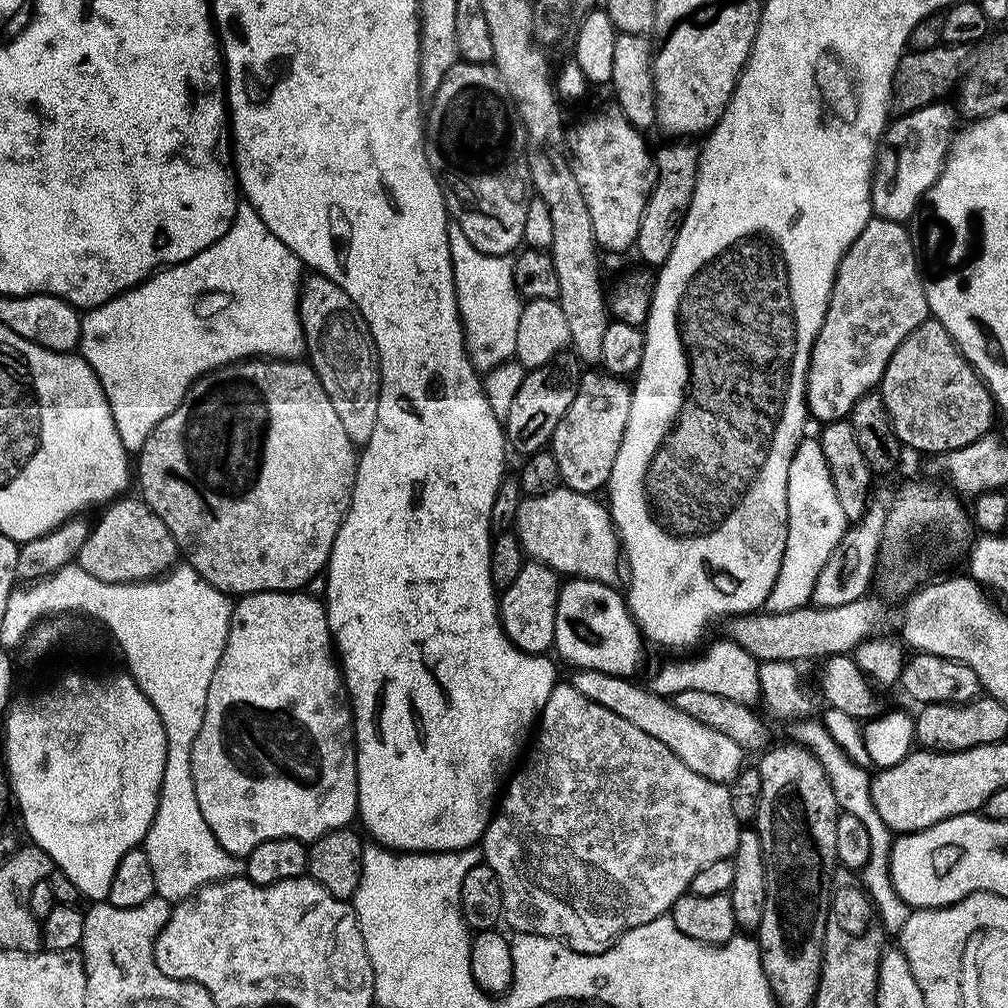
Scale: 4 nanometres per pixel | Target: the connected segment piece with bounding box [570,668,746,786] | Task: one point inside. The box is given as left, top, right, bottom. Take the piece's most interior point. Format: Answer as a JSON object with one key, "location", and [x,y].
{"location":[707,751]}

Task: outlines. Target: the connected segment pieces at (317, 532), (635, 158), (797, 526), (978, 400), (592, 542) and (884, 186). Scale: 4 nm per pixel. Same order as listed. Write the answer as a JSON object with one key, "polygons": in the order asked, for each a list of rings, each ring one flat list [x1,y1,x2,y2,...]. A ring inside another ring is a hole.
{"polygons":[[[249,358,237,360,234,364,224,364,205,376,200,376,188,388,182,402,146,438,138,459,134,464,134,480,140,483,139,499,146,501,150,510,166,522,166,530,174,534,179,555,186,559,187,567,206,578,210,586,232,598,249,596,255,592,294,592,308,586,316,575,328,567,328,559,334,546,334,538,342,526,344,516,352,501,352,491,356,481,358,448,346,434,342,421,338,418,334,405,327,397,312,365,300,360,278,360,275,358]],[[609,106,582,119,570,132,570,159,574,182,582,192,590,214,593,241,601,248,622,250,626,233,631,233,643,212,641,197,634,192,649,193,656,185,655,159,643,138,645,136,624,116],[626,192,632,192,626,195]],[[804,438,797,446,789,468,788,508,789,534,780,573,768,596,766,608,770,612,798,610,811,601,819,572,840,547,844,532,850,527,842,502,838,502,838,490,834,490,830,466,826,466,826,454,822,454,819,439]],[[931,318,924,320,922,326,918,326,914,329,913,332,904,339,902,346,898,346,898,350,894,350,894,354,886,366,886,374,879,382,878,393,882,402,885,404,886,414,889,416,889,422,892,424,892,430,900,440,901,445,903,445,905,449,913,448,916,452,932,452,928,454,939,454,968,446,976,439,982,439,984,436,989,435,989,433,993,431,991,429,992,419,995,421,998,416,996,402,992,399,992,392,988,389,987,384,985,384,981,376,972,369,967,358,957,350,954,341,948,337,946,326,942,326,942,322]],[[567,486,555,488,548,495,523,497,517,508,514,534,525,555,535,563,554,569,559,575,611,585,615,581,616,571,622,568,621,540,609,509,603,503,600,505,596,499,595,495,574,491]],[[935,102,897,115,897,120,895,117,889,123,872,173,873,217,908,222,912,211,922,204,921,200,939,178,940,171,944,169,944,158,958,128,957,109,944,103]]]}

